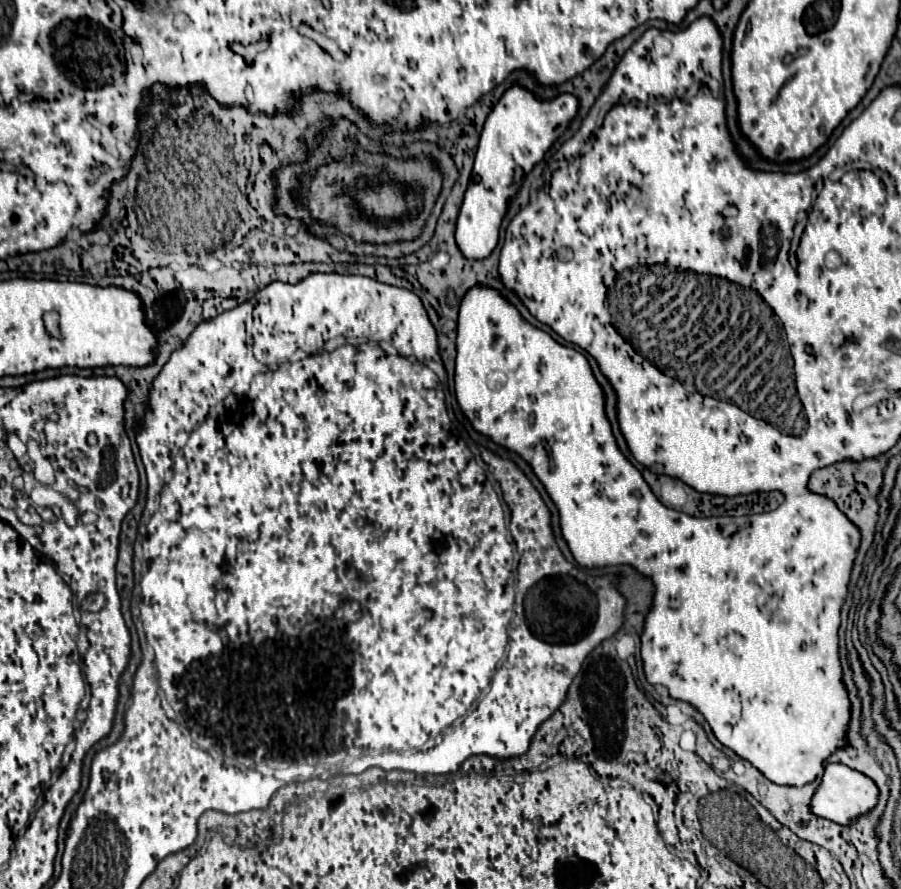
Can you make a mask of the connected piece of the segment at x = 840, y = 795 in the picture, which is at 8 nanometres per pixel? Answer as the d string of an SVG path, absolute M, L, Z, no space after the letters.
M829 763L825 765L825 773L821 779L819 789L813 795L813 813L821 815L829 821L835 821L839 825L851 825L857 817L867 815L875 809L879 801L879 787L873 779L867 775L861 775L859 771L853 771L841 763Z

